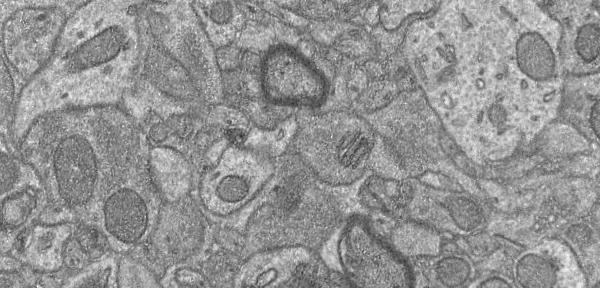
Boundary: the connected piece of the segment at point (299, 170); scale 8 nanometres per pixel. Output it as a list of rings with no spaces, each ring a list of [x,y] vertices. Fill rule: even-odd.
[[[190,116],[192,133],[187,139],[188,150],[184,154],[192,164],[189,195],[208,221],[204,219],[204,232],[200,245],[189,257],[173,263],[177,268],[200,270],[211,255],[216,250],[220,250],[215,240],[217,228],[233,229],[245,236],[245,245],[239,254],[239,257],[245,261],[257,252],[287,246],[304,246],[317,251],[340,222],[343,222],[343,229],[345,229],[349,219],[370,219],[371,209],[362,201],[361,188],[368,178],[375,175],[371,168],[366,167],[362,175],[350,184],[331,185],[321,180],[293,149],[275,159],[276,167],[273,175],[241,208],[227,215],[218,215],[209,211],[200,197],[200,181],[213,166],[196,145],[197,135],[206,123],[201,116]]]

